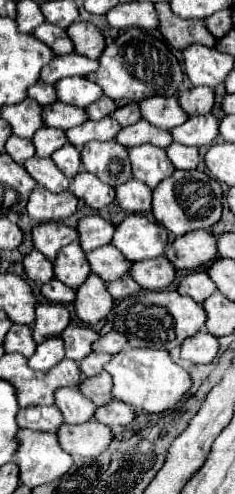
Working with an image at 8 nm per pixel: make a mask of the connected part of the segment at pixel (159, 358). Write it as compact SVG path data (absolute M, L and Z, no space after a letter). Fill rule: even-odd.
M126 348L112 356L104 370L112 376L112 396L116 400L150 414L172 408L192 384L188 372L180 364L176 364L166 350L158 348Z

